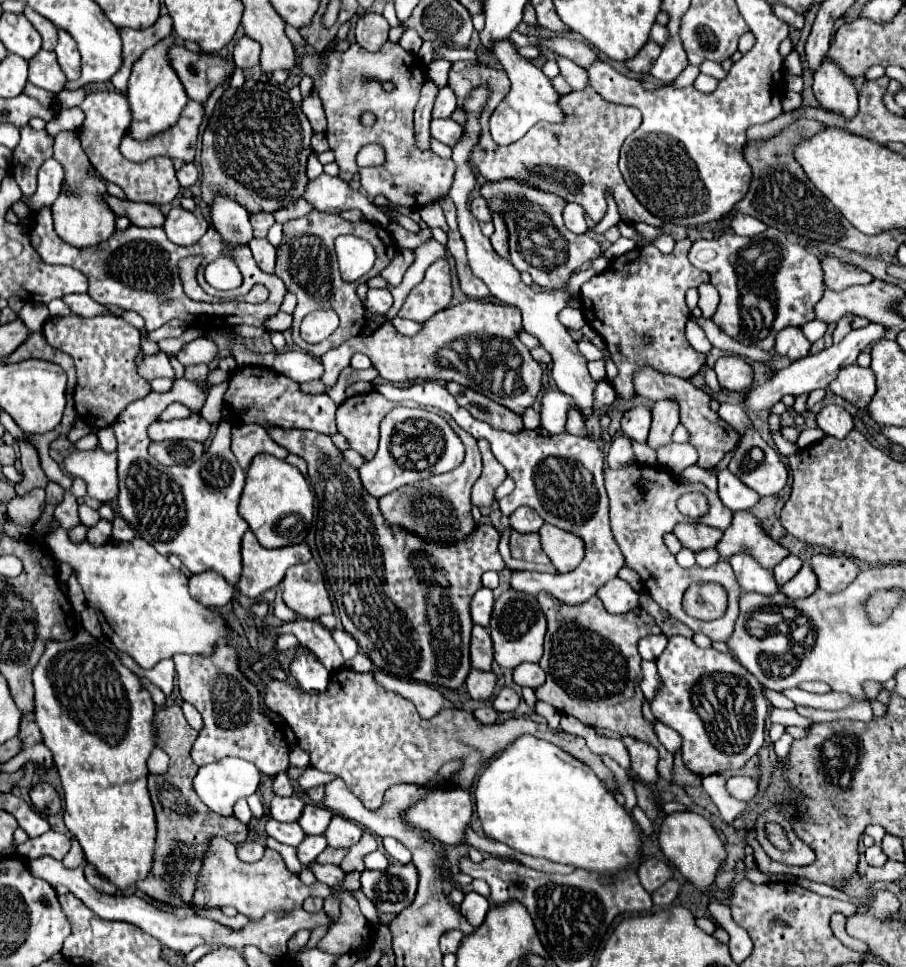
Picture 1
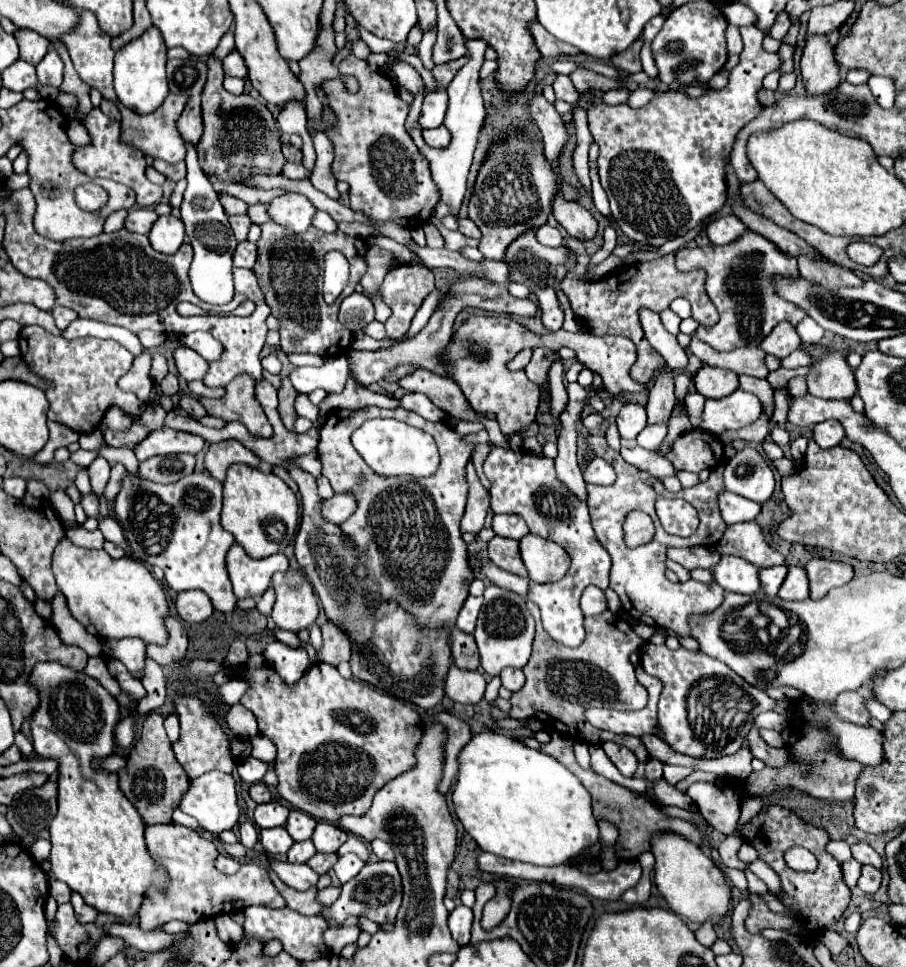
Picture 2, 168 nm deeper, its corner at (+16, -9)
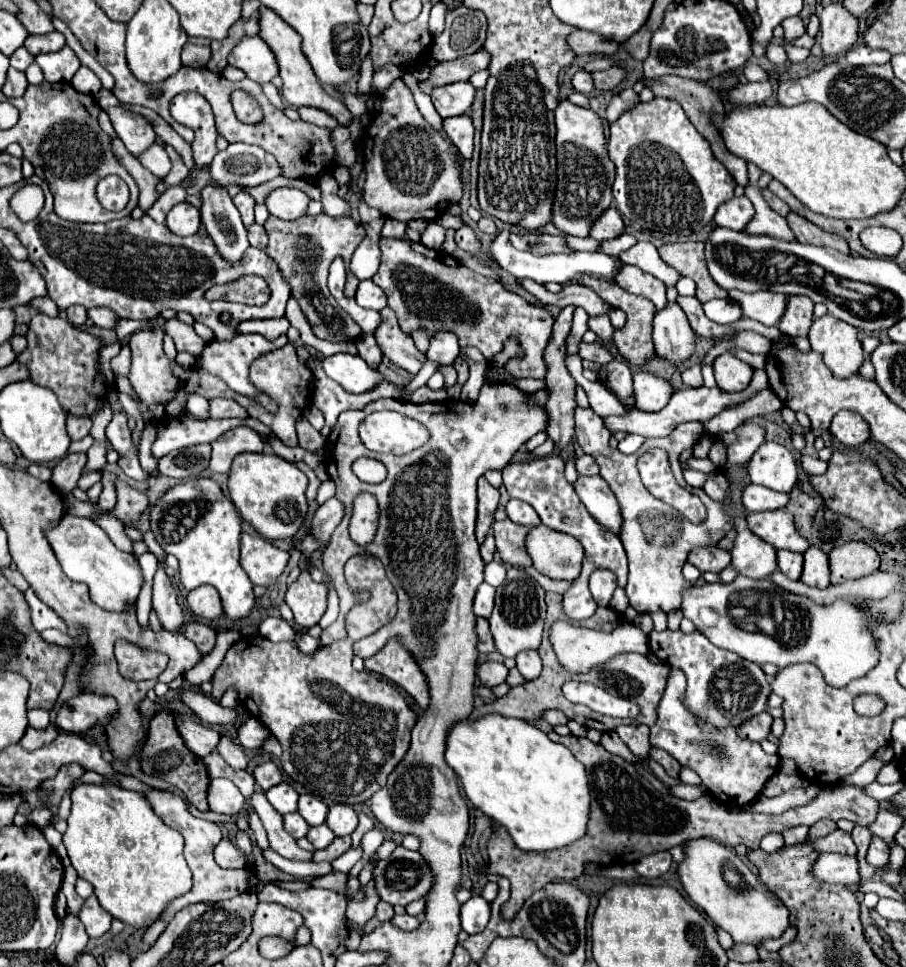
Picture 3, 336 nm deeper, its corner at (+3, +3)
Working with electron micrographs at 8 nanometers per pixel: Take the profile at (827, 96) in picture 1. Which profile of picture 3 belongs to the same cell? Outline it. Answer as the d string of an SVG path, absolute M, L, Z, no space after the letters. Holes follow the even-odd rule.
M839 3L827 5L821 15L821 49L829 57L837 57L841 53L847 53L859 37L859 25L857 19L841 9Z

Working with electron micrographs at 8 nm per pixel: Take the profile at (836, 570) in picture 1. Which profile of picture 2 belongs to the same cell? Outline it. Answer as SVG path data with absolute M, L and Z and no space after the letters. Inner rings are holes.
M812 559L806 565L806 573L810 579L810 597L822 599L830 589L842 587L854 579L854 569L842 561L828 559Z

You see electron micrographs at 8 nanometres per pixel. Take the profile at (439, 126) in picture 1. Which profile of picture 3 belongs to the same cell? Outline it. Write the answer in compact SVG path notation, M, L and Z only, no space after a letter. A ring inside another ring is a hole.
M461 115L461 117L443 119L443 129L449 135L449 139L459 147L461 155L465 159L471 159L471 153L473 153L473 123L471 123L471 117Z

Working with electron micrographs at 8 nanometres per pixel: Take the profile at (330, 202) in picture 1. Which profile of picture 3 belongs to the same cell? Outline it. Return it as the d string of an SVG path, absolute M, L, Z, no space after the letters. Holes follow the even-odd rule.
M281 187L269 193L265 205L271 215L279 219L299 219L307 215L307 205L309 205L309 195L303 193L301 189L289 189Z

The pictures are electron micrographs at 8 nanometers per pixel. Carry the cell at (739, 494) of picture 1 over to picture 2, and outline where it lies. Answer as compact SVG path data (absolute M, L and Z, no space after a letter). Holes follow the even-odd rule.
M724 491L720 497L718 497L718 503L720 503L720 513L722 513L722 519L732 525L732 523L742 523L742 521L754 521L756 515L760 513L762 505L760 503L754 503L754 501L748 501L740 495L734 495L734 493L728 493Z

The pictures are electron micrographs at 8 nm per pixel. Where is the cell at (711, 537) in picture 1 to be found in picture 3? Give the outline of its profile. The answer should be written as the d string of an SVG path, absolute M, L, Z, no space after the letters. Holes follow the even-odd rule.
M717 545L697 547L697 549L693 549L689 553L689 563L693 563L699 571L719 573L731 563L731 553L721 549L721 547L717 547Z

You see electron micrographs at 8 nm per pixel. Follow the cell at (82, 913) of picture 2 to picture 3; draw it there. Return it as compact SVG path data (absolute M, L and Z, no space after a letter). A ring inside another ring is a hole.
M95 895L85 899L79 919L83 921L89 937L101 937L111 927L111 921L113 921L113 917L109 917L109 913L105 913L105 909L99 907L99 901Z

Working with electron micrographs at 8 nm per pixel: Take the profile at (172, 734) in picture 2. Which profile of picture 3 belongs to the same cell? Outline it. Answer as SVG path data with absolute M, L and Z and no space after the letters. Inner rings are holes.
M179 713L179 733L185 741L185 745L199 757L205 757L207 753L213 751L213 747L219 743L219 733L201 725L199 721L195 721L193 717L185 715L185 713Z

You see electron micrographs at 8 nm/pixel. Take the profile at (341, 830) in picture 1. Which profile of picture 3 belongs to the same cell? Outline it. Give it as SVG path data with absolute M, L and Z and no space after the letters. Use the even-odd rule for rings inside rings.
M337 803L329 809L325 823L337 837L345 837L345 835L351 835L357 827L357 813L353 807Z

